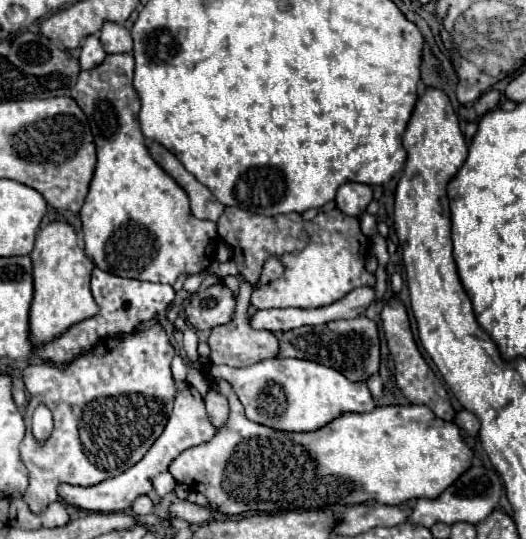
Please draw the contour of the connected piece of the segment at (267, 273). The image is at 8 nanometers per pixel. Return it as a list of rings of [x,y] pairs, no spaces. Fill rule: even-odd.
[[[271,257],[271,259],[265,263],[265,267],[263,267],[261,281],[263,281],[263,283],[267,283],[267,281],[273,281],[273,279],[281,277],[281,273],[283,273],[283,265],[279,263],[279,259],[277,259],[277,257]]]

